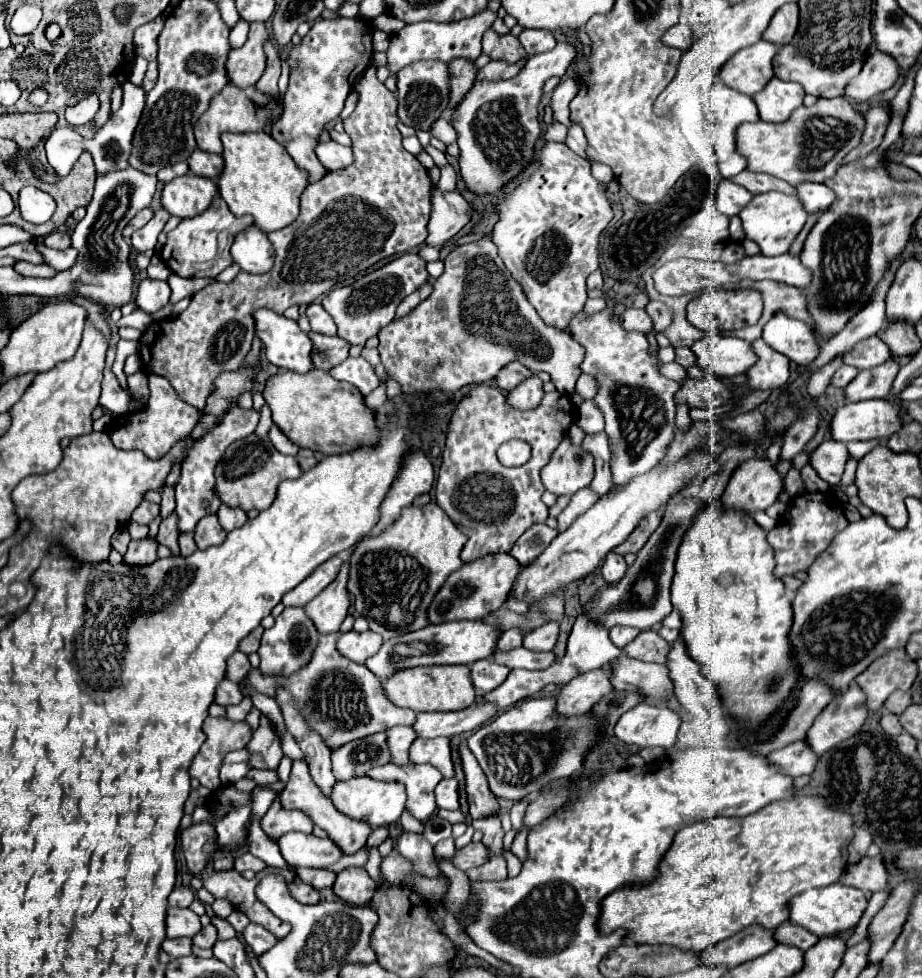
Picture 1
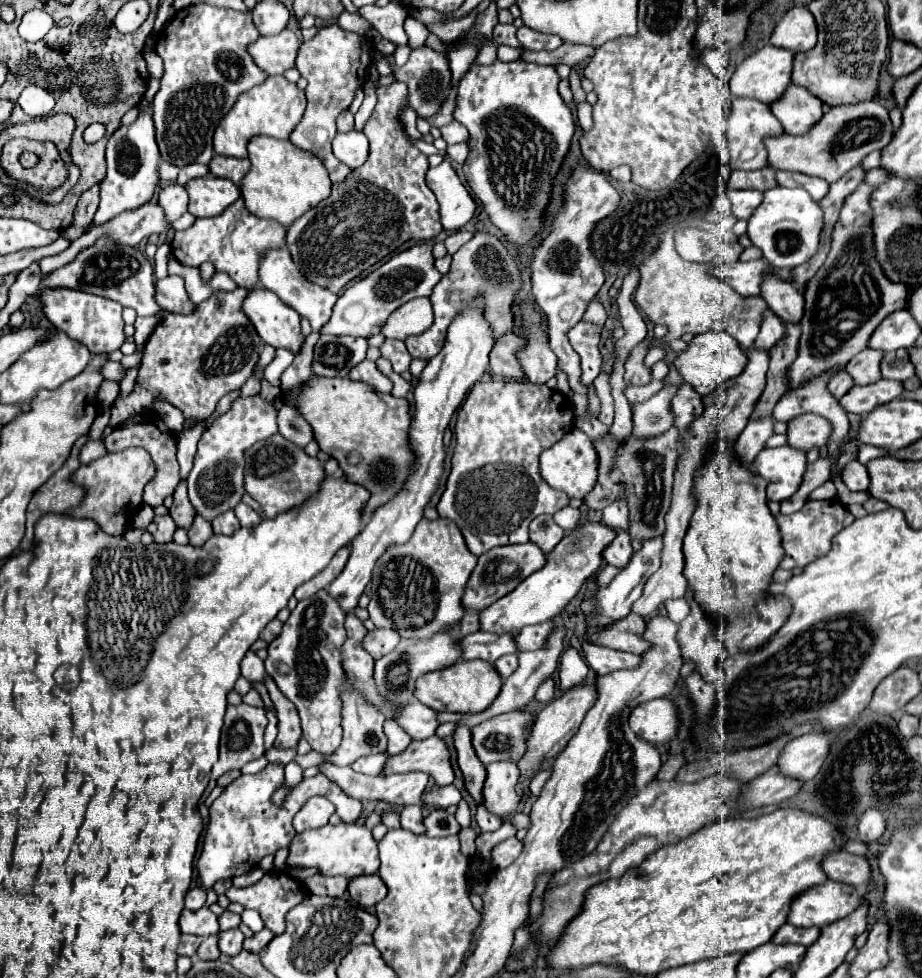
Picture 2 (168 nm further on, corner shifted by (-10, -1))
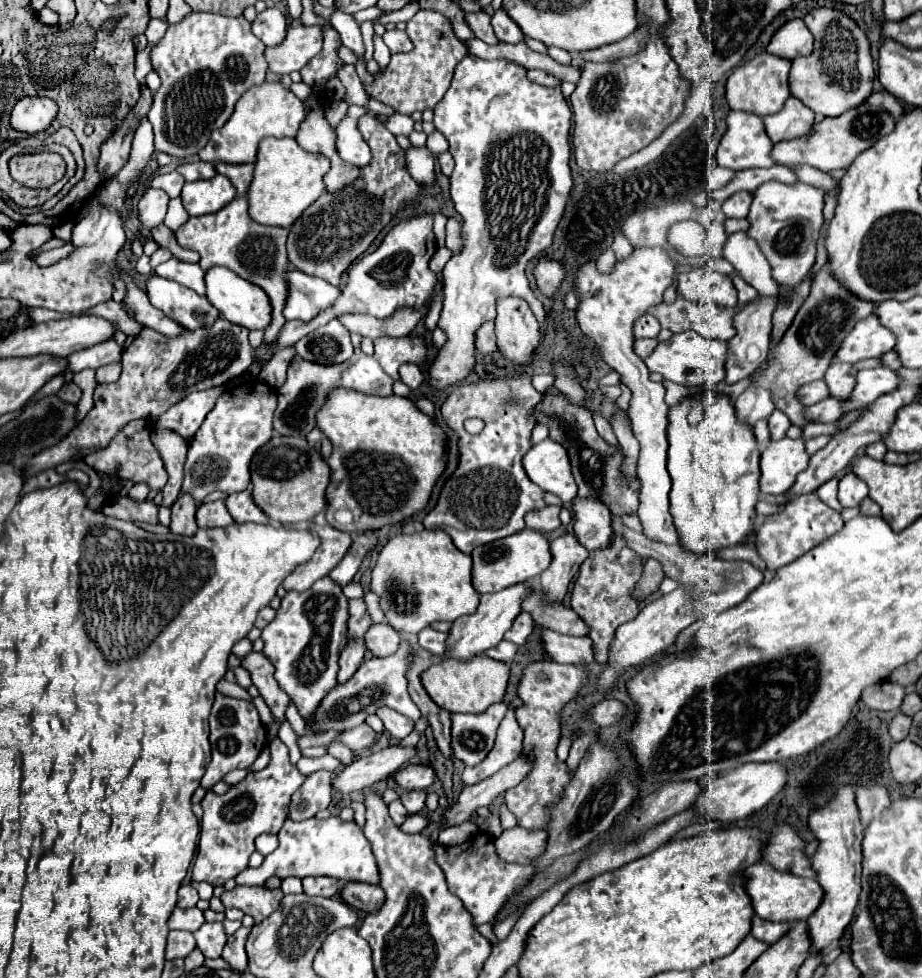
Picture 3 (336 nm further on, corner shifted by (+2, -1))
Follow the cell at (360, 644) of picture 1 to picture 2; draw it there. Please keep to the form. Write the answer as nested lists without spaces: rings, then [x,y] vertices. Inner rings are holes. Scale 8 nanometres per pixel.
[[[374,629],[374,631],[368,631],[364,641],[362,641],[362,647],[374,657],[374,659],[380,659],[384,655],[388,655],[396,645],[398,645],[400,637],[394,629]]]

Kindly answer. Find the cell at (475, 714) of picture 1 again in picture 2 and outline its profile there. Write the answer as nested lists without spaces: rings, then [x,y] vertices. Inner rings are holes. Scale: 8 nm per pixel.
[[[412,701],[404,707],[404,713],[398,717],[398,725],[412,737],[412,739],[428,739],[438,729],[438,715],[434,709],[422,705],[420,701]]]

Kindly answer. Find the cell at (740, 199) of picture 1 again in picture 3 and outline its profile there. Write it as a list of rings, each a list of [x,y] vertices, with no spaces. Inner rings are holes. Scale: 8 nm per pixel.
[[[738,191],[722,203],[722,211],[724,211],[726,217],[742,219],[742,217],[748,215],[750,203],[752,203],[752,193],[750,191]]]

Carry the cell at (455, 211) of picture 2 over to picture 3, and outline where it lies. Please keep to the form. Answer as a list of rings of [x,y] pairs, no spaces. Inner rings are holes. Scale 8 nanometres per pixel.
[[[426,147],[406,149],[406,167],[414,181],[422,185],[434,185],[434,155]]]

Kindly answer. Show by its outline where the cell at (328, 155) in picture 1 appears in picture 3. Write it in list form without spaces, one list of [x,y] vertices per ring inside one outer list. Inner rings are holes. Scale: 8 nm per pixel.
[[[369,99],[364,107],[358,105],[350,105],[348,117],[342,121],[342,125],[338,127],[338,139],[336,139],[336,149],[340,153],[340,157],[352,165],[368,165],[372,159],[372,154],[368,144],[362,139],[361,133],[356,129],[356,119],[366,115],[367,111],[385,111],[383,103],[375,99]]]

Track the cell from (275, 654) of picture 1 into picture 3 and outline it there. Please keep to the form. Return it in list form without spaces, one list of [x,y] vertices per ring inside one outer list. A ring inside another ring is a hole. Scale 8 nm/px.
[[[322,577],[308,591],[302,591],[302,593],[288,591],[282,597],[276,619],[268,623],[262,631],[264,655],[268,655],[268,659],[276,667],[274,677],[280,683],[280,687],[290,695],[290,699],[296,703],[302,717],[312,713],[312,709],[316,709],[316,705],[320,705],[320,701],[324,699],[324,693],[328,693],[328,689],[332,689],[332,685],[336,683],[338,657],[344,645],[348,643],[348,615],[350,615],[348,599],[344,597],[342,587],[336,585],[330,577]]]

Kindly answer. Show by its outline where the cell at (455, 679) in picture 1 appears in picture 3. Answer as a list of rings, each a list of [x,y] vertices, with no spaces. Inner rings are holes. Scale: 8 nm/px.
[[[476,655],[470,661],[442,659],[440,663],[434,663],[432,669],[424,671],[422,681],[432,701],[442,709],[452,713],[484,713],[490,705],[502,701],[508,685],[508,675],[510,665],[488,659],[486,655]]]

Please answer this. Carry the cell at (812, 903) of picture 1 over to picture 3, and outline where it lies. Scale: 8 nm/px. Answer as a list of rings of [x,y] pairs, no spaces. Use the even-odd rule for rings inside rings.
[[[756,861],[744,869],[744,889],[752,901],[752,909],[758,917],[768,921],[798,921],[808,919],[810,913],[820,905],[824,891],[816,879],[798,877],[792,873],[782,873],[774,869],[768,861]]]

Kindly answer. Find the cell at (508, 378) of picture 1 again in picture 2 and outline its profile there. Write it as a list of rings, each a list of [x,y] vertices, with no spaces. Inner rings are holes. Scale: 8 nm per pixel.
[[[506,335],[504,339],[500,339],[490,353],[490,371],[512,381],[524,379],[524,369],[516,359],[518,349],[522,347],[524,339],[520,339],[518,335]]]

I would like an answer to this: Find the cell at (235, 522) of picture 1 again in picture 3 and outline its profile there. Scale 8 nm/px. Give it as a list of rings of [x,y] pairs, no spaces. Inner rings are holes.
[[[250,489],[228,495],[226,505],[236,523],[262,523],[262,525],[270,523],[268,515],[260,511],[260,507],[254,503]]]

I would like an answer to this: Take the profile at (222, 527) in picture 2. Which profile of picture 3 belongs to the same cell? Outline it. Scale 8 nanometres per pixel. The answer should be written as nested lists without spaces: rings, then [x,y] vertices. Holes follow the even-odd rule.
[[[218,499],[218,501],[212,501],[212,503],[202,503],[198,507],[196,521],[198,521],[200,529],[214,529],[214,527],[222,527],[224,529],[224,527],[234,523],[232,515],[226,509],[224,499]]]

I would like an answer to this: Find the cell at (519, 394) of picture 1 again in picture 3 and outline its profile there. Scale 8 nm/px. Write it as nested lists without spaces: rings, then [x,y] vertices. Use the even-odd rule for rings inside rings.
[[[498,297],[496,337],[500,351],[514,363],[526,365],[540,343],[538,321],[522,297]]]

